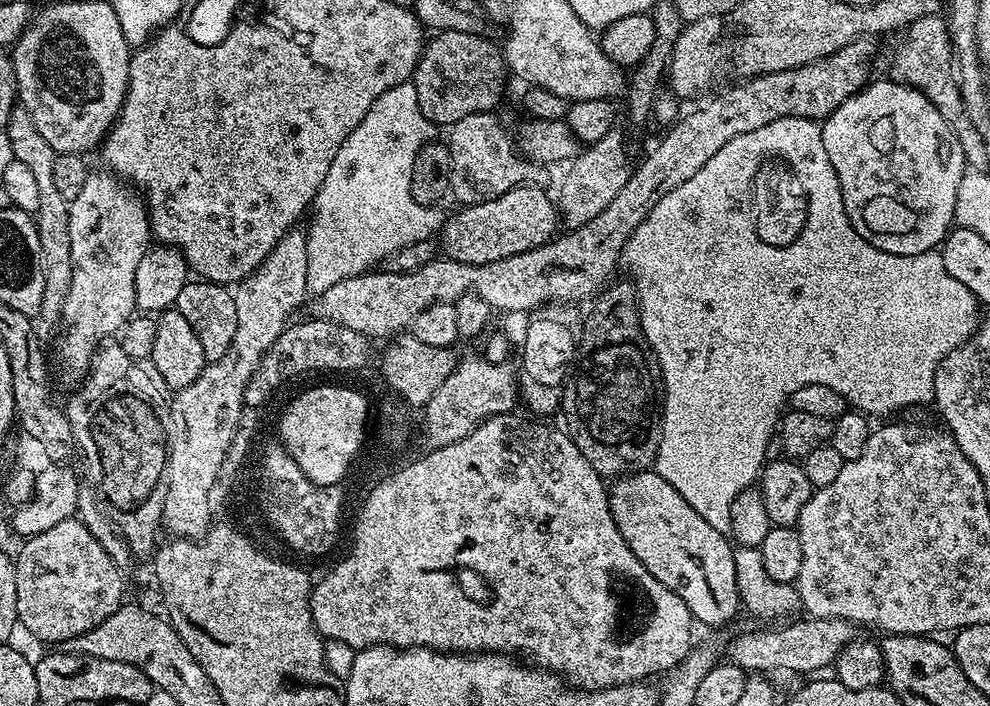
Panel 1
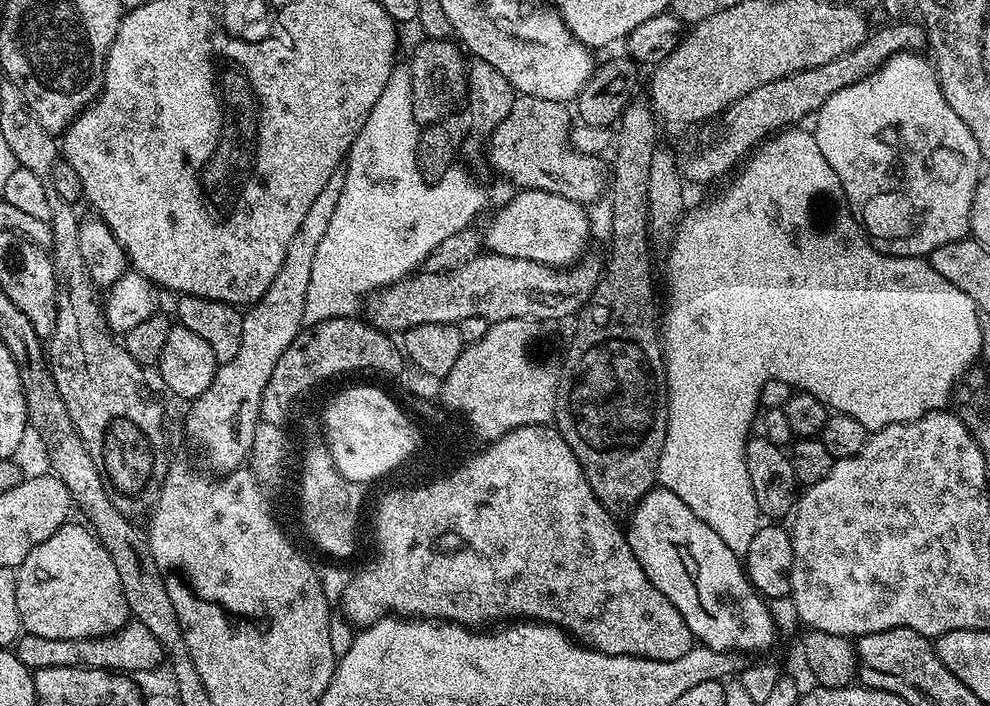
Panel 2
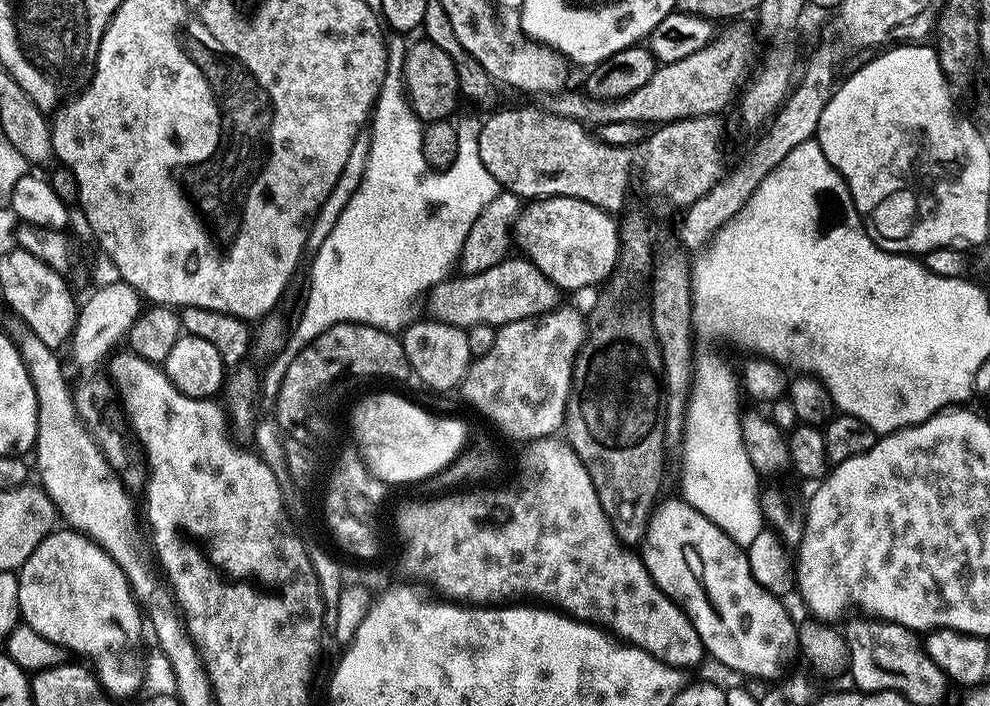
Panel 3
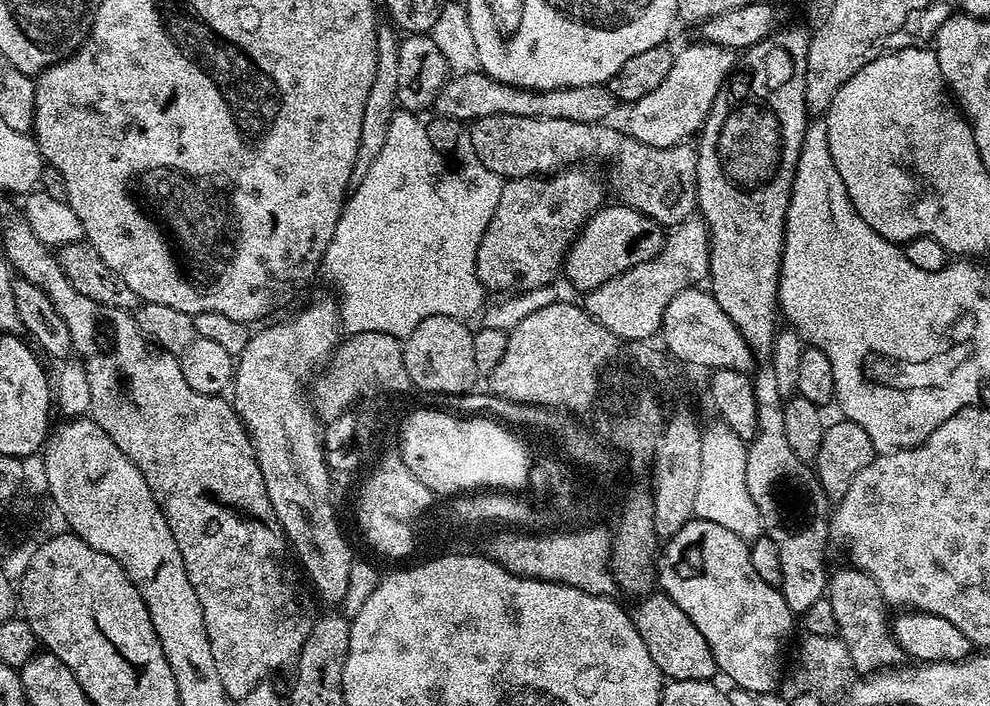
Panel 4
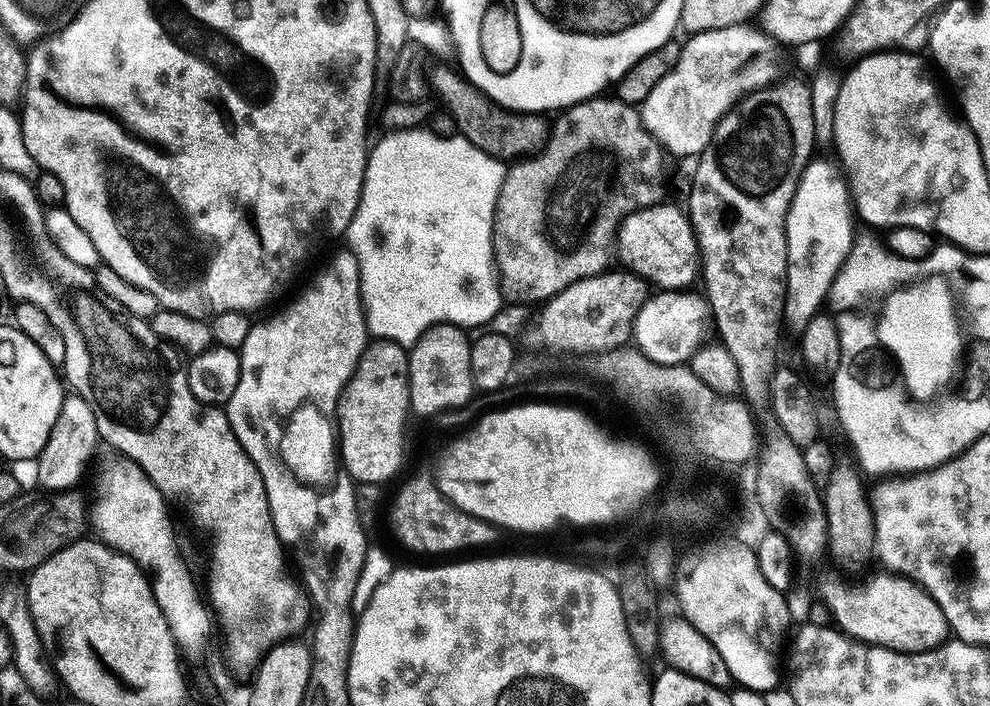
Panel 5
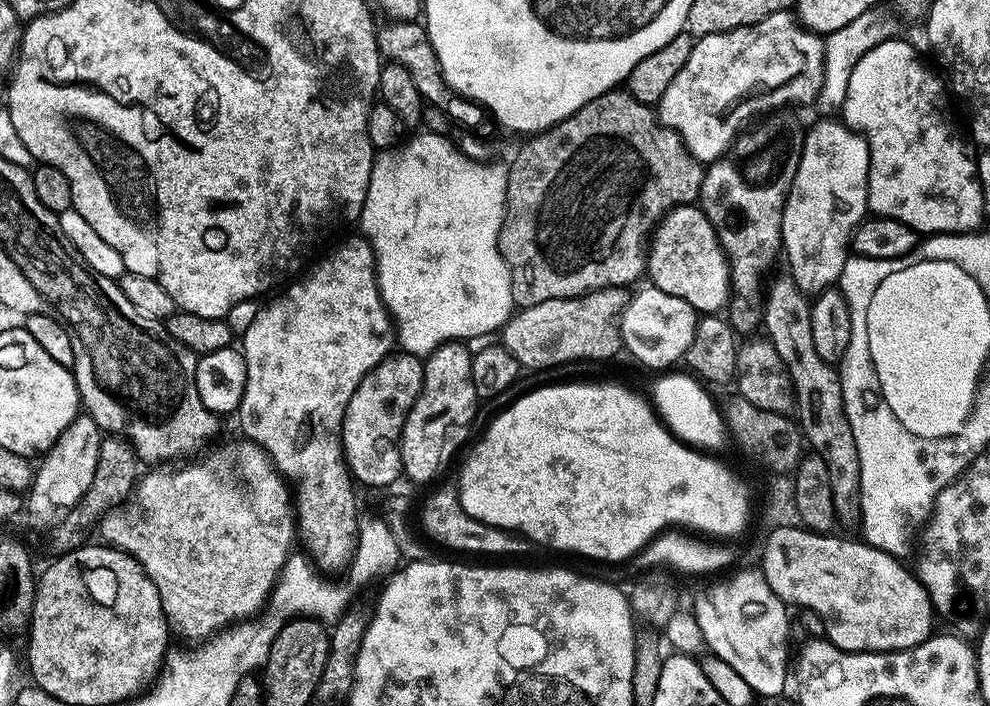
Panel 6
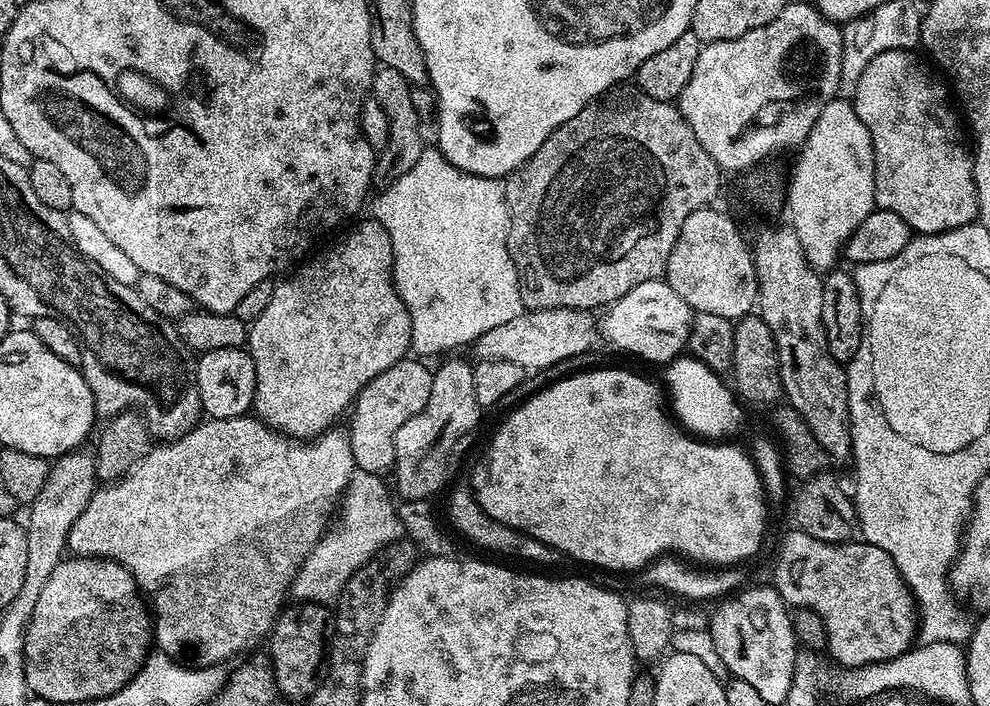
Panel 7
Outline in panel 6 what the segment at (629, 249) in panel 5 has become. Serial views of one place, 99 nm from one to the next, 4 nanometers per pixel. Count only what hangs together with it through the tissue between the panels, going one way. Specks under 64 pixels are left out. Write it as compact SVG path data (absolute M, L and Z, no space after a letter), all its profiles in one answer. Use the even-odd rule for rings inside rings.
M695 203L681 204L678 208L664 215L656 225L646 248L646 276L651 287L662 290L666 294L674 294L674 298L682 298L690 302L700 314L716 314L727 305L730 299L730 281L728 279L728 262L716 237L712 223L706 214Z

